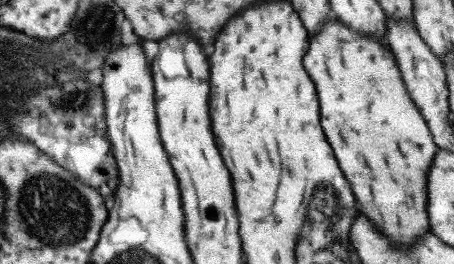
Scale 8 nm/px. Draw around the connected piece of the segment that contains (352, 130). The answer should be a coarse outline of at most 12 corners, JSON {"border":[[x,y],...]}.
{"border":[[330,16],[302,57],[364,215],[429,230],[437,153],[387,42]]}

